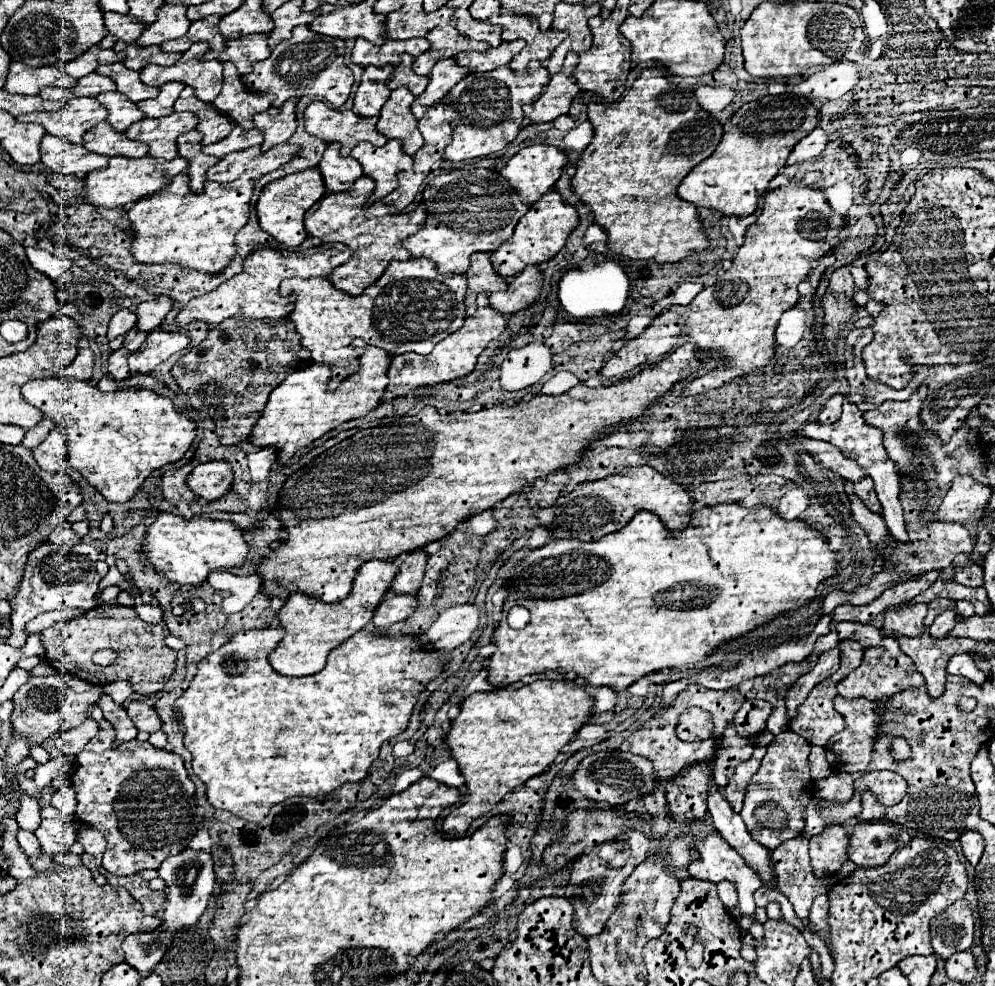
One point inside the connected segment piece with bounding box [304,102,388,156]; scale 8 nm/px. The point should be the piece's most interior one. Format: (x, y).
(332, 125)

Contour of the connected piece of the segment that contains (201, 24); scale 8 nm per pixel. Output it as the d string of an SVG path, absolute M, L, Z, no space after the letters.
M210 16L210 18L198 20L190 26L186 38L190 38L192 42L206 40L214 52L220 52L222 48L226 48L226 38L220 34L218 22L220 22L220 16Z

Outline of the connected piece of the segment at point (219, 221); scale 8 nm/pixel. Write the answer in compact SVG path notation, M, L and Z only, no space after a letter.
M178 174L178 176L174 176L174 180L166 188L134 202L134 206L128 210L128 218L132 222L132 236L134 236L130 252L138 262L180 264L180 266L196 268L196 270L208 272L208 274L214 274L214 272L218 274L230 264L230 260L234 258L234 252L236 252L236 242L234 242L236 232L248 222L254 180L250 180L248 176L242 176L242 178L228 182L228 184L208 180L204 188L206 188L206 192L202 192L202 194L190 192L188 176Z

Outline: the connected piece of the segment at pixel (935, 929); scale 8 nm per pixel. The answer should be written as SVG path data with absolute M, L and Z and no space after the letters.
M956 900L942 914L942 918L930 922L930 936L934 954L948 960L954 952L964 952L974 946L974 916L966 900Z

